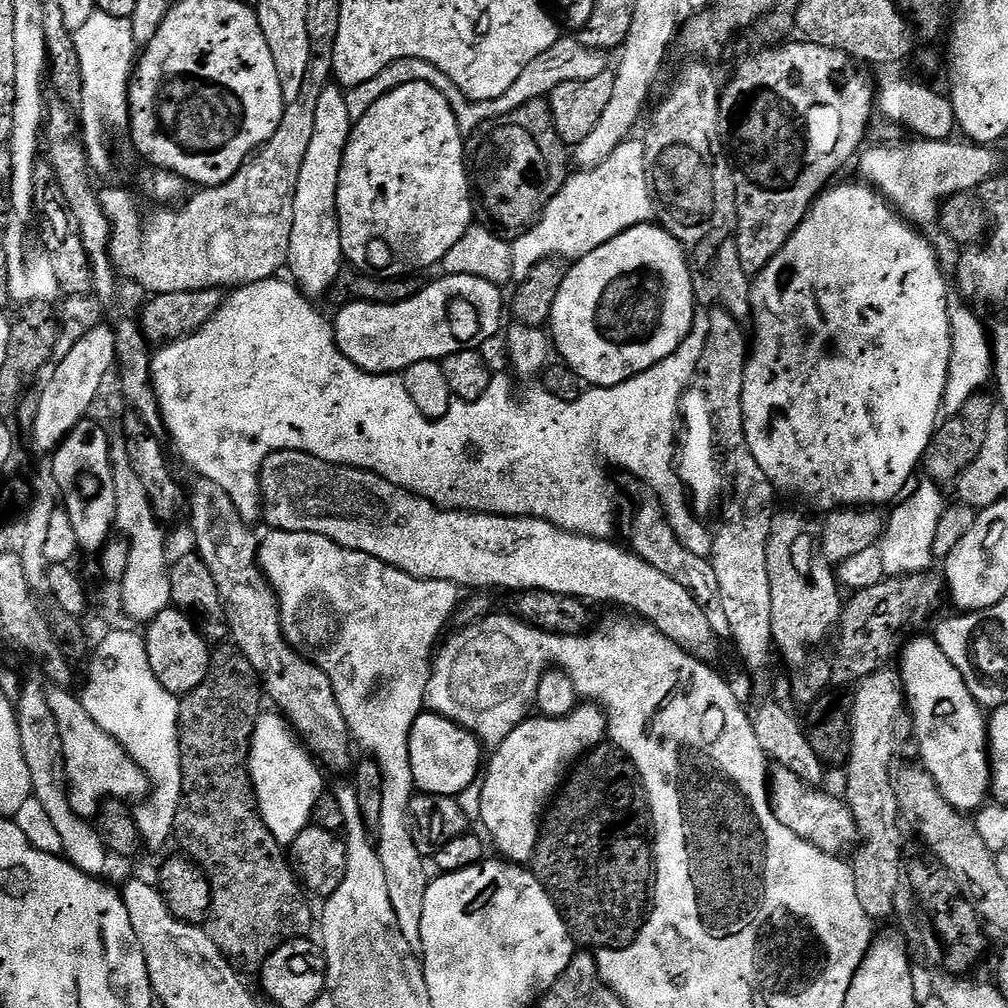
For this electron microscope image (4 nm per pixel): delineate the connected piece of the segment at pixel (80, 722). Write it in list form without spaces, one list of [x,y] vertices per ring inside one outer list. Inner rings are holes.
[[[64,686],[53,687],[48,692],[48,701],[62,738],[64,778],[68,781],[68,801],[74,814],[91,821],[104,800],[136,802],[147,797],[150,791],[148,776],[136,765],[134,758],[130,758],[126,749],[106,734],[90,714],[86,714],[83,699],[76,697],[75,700],[68,691]]]

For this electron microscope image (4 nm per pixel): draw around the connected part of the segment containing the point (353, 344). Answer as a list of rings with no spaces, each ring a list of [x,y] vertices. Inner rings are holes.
[[[445,276],[433,284],[425,283],[415,296],[397,304],[357,304],[349,302],[334,316],[336,344],[354,366],[364,372],[377,374],[400,374],[414,362],[439,360],[443,362],[450,354],[462,350],[480,350],[483,344],[500,328],[500,315],[505,315],[506,304],[500,301],[501,289],[495,284],[473,276]]]

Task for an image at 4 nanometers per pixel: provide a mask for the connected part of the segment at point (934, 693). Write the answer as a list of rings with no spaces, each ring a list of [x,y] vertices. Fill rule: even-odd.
[[[920,636],[905,646],[898,671],[906,697],[906,708],[912,713],[916,727],[914,744],[915,747],[920,747],[919,759],[923,768],[934,778],[938,790],[944,795],[946,802],[950,802],[950,806],[965,814],[975,813],[985,807],[990,796],[990,757],[986,747],[986,716],[985,713],[980,713],[980,708],[968,689],[969,681],[958,674],[954,662],[950,662],[950,658],[942,654],[939,643],[928,636]]]

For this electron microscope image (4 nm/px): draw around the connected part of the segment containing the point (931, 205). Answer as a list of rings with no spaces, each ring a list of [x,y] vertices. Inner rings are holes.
[[[916,138],[909,142],[901,142],[891,146],[872,146],[869,152],[865,151],[859,157],[860,172],[865,181],[871,187],[875,188],[905,220],[916,226],[924,226],[920,224],[937,223],[940,215],[940,205],[944,203],[948,197],[955,192],[972,192],[979,189],[982,182],[989,180],[991,176],[997,175],[1000,164],[998,157],[992,153],[993,149],[988,146],[981,146],[971,142],[963,142],[964,144],[952,144],[951,139],[947,140],[926,140]]]

